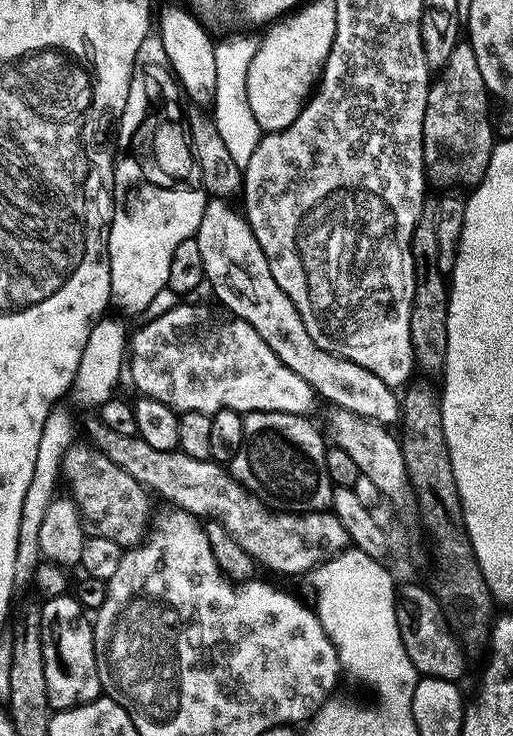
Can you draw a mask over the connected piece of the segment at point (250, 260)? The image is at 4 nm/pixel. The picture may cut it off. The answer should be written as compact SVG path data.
M209 197L194 237L198 242L198 250L201 251L205 281L208 286L211 286L215 296L223 303L221 305L231 315L250 323L250 326L257 330L258 336L270 346L270 350L273 350L274 354L281 358L283 364L315 389L323 401L324 399L329 400L330 403L336 404L332 406L337 409L353 412L366 420L372 420L375 424L392 426L395 420L397 423L402 416L401 397L389 384L382 382L382 378L378 378L378 374L374 374L354 362L344 360L340 356L335 356L333 352L324 351L313 342L310 334L306 334L305 323L302 322L297 308L290 298L287 298L285 291L278 286L278 282L274 281L269 260L266 258L262 246L258 244L247 217L231 204L232 202L225 197Z

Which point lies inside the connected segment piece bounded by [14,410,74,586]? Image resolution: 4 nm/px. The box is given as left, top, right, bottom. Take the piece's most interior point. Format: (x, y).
(57, 438)

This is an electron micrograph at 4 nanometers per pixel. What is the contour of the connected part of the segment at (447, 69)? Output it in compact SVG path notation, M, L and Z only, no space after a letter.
M466 42L454 46L444 67L435 73L428 85L426 118L422 126L424 139L424 170L440 190L452 190L455 184L475 186L484 177L490 154L494 147L494 120L488 116L490 97L482 73L478 70L478 58Z

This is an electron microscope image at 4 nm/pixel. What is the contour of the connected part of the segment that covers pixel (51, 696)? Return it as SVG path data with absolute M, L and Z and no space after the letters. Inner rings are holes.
M65 594L53 596L43 601L40 609L42 614L42 662L46 662L46 690L48 691L48 706L53 710L75 708L77 704L90 704L100 699L100 675L96 661L96 646L92 633L93 621L86 617L86 609L76 600L75 595Z

